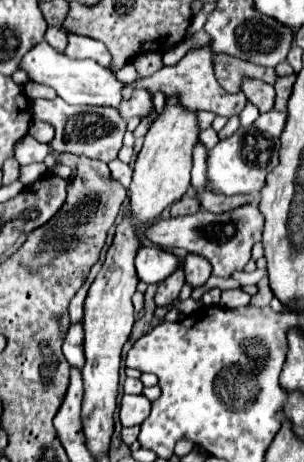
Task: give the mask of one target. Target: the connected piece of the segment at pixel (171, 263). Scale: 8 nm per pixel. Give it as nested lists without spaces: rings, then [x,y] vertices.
[[[143,246],[135,258],[137,274],[147,284],[163,282],[179,266],[181,266],[181,260],[173,252],[167,252],[157,246]]]

